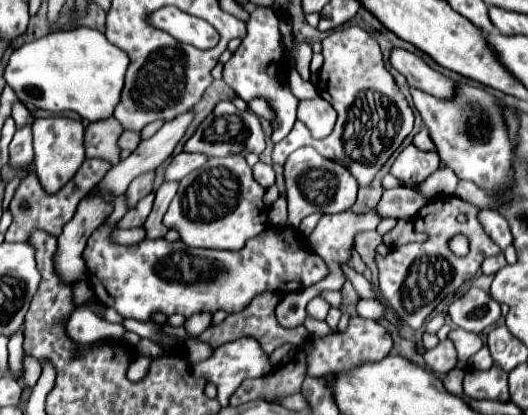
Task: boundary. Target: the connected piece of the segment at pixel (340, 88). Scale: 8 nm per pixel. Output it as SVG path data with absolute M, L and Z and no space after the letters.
M345 27L327 35L323 39L323 57L325 63L319 71L317 93L337 111L335 129L325 139L313 139L303 123L295 123L293 131L275 145L273 161L283 165L289 153L309 145L319 155L345 165L359 185L369 185L381 165L411 133L413 111L387 71L377 41L361 27Z

